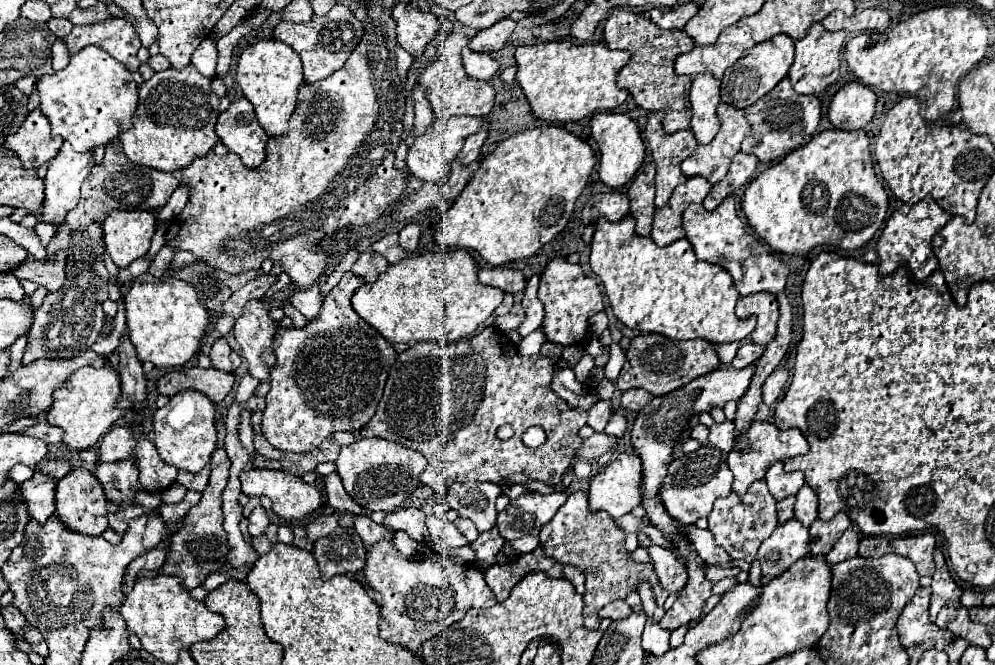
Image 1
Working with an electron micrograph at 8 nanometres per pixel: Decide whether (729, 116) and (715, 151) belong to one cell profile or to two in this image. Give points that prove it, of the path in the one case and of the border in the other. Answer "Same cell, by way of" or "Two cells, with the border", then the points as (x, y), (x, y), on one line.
Same cell, by way of (723, 134)

